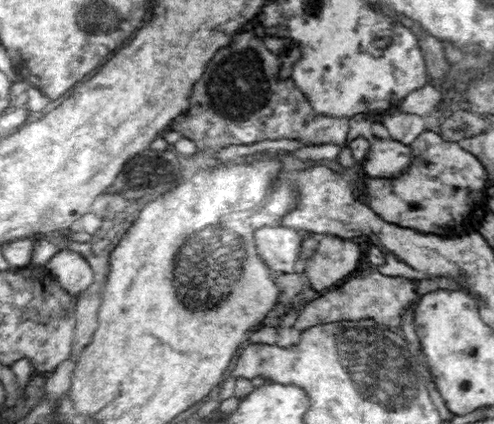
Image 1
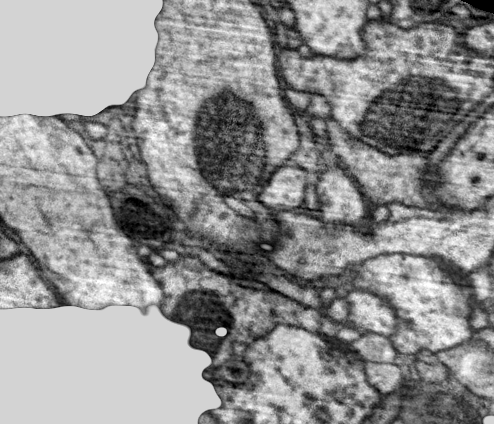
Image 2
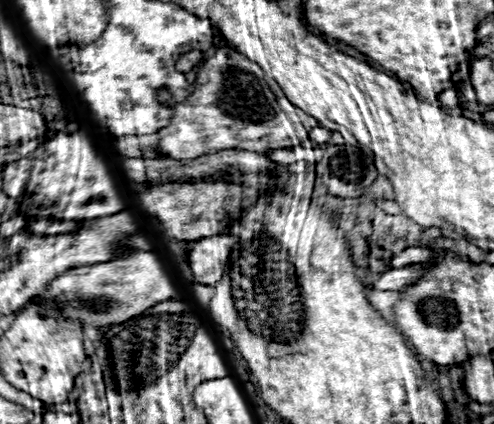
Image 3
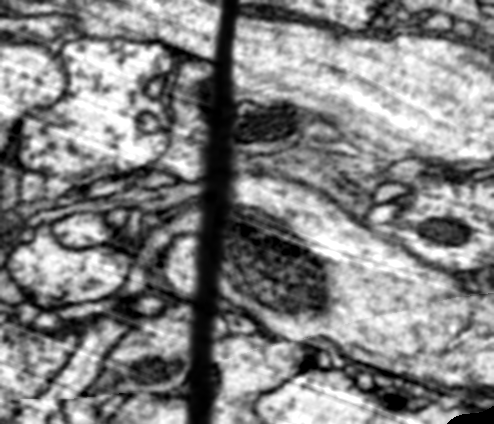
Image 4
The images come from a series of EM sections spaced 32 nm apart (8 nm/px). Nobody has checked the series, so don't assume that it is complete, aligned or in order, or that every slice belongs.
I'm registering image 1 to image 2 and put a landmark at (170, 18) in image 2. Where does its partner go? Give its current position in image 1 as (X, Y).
(113, 372)

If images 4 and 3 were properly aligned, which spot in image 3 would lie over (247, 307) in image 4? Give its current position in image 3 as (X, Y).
(234, 328)

